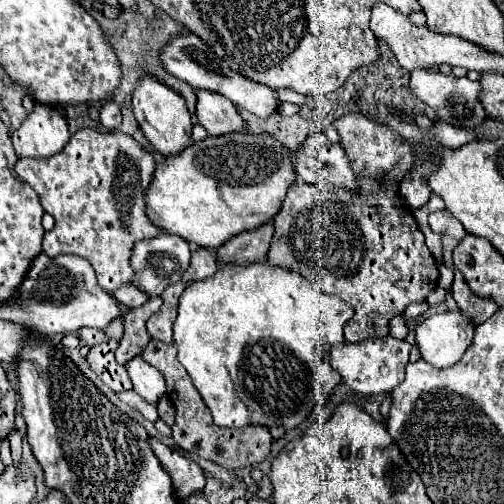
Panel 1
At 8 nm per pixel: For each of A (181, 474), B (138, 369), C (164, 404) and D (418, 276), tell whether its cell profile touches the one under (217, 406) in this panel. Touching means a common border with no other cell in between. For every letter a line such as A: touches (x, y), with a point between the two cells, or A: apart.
A: apart
B: apart
C: apart
D: touches (320, 291)

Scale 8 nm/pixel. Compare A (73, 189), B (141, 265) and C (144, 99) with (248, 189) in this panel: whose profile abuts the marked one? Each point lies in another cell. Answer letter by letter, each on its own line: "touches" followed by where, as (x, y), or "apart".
A: touches (145, 202)
B: touches (176, 235)
C: touches (180, 152)

